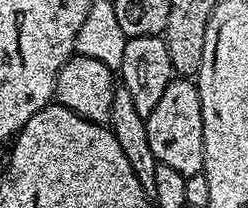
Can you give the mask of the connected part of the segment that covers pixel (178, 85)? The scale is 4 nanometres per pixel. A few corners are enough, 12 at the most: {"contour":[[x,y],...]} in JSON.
{"contour":[[175,78],[146,117],[158,163],[204,169],[198,85]]}

